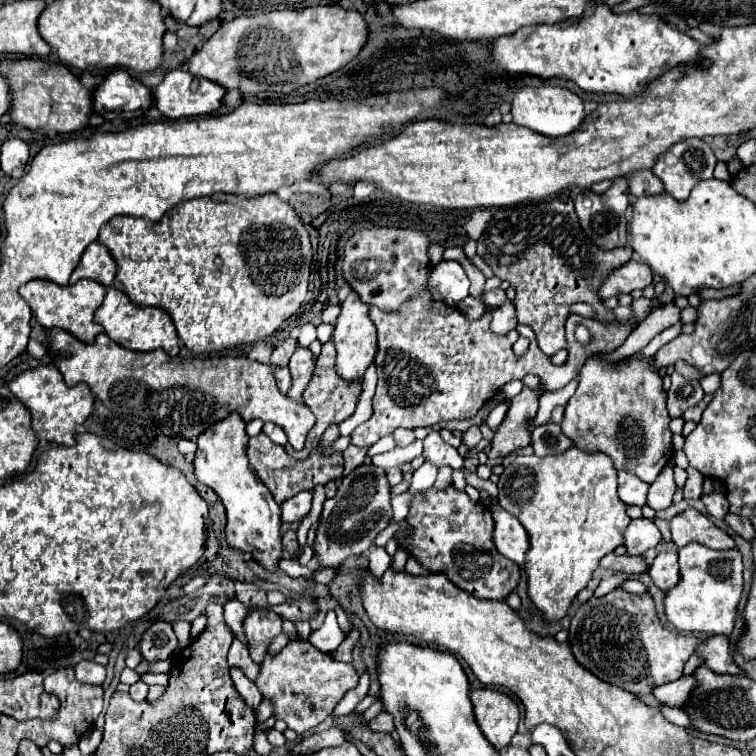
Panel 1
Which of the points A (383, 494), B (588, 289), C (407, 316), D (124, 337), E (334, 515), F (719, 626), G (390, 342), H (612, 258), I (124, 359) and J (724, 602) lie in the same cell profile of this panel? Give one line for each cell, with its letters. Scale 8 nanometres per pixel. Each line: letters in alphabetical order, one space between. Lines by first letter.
A E
B H
C G
D
F J
I

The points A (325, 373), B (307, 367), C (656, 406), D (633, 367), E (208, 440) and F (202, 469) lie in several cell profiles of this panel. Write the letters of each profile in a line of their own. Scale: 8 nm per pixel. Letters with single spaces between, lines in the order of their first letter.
A
B
C D
E F

